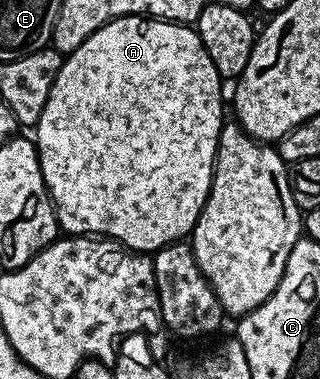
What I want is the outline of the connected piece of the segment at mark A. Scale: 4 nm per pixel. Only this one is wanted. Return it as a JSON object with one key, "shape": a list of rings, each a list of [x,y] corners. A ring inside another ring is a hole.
{"shape":[[[120,16],[111,22],[107,22],[99,30],[95,30],[95,34],[91,34],[91,38],[87,38],[87,42],[83,42],[83,46],[79,46],[79,50],[68,53],[68,55],[62,59],[59,74],[51,86],[51,94],[47,94],[47,106],[43,106],[43,114],[35,126],[35,133],[37,132],[37,136],[35,135],[35,143],[37,146],[37,153],[39,154],[39,162],[41,163],[41,169],[43,170],[45,185],[49,191],[49,199],[53,202],[53,212],[57,216],[58,229],[60,229],[62,233],[71,236],[96,236],[98,238],[118,240],[126,250],[142,254],[152,254],[158,252],[163,246],[184,241],[186,237],[192,233],[195,222],[199,218],[199,214],[207,202],[209,191],[213,185],[213,163],[217,161],[217,143],[219,142],[221,125],[227,116],[226,105],[225,108],[221,105],[221,84],[223,84],[223,77],[219,74],[219,70],[215,70],[215,62],[211,62],[211,54],[207,54],[207,50],[199,38],[196,27],[188,24],[176,24],[174,20],[159,20],[147,16]]]}

